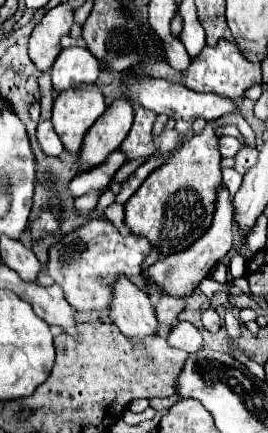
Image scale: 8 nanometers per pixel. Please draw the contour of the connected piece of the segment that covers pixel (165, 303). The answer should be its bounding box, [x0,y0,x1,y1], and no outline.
[154,295,184,337]

